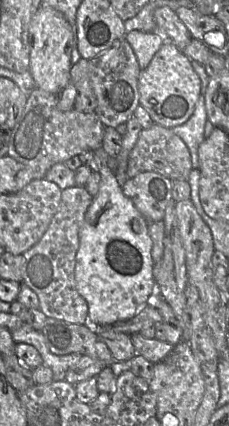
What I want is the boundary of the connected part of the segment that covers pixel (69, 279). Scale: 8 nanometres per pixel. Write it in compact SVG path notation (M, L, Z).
M85 187L63 189L60 204L46 232L35 245L22 254L22 283L36 293L39 309L45 316L74 324L86 324L88 327L91 327L88 322L88 305L76 289L75 262L79 247L79 229L92 201L93 197Z

